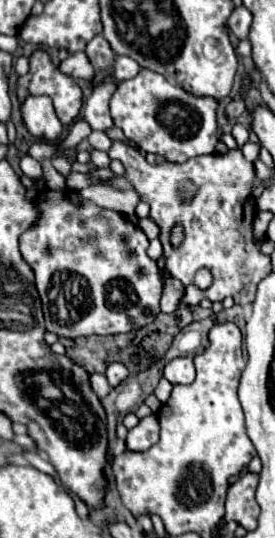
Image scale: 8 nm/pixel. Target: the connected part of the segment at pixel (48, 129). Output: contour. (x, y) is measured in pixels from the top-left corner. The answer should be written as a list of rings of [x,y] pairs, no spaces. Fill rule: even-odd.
[[[43,95],[25,97],[25,101],[21,105],[21,113],[23,113],[23,121],[33,137],[43,139],[43,141],[59,139],[63,125],[51,105],[51,97],[43,97]]]

